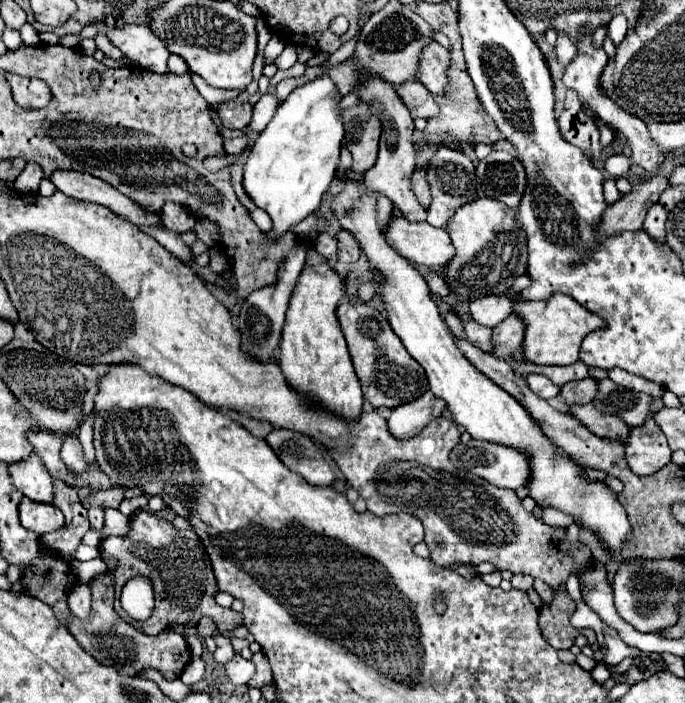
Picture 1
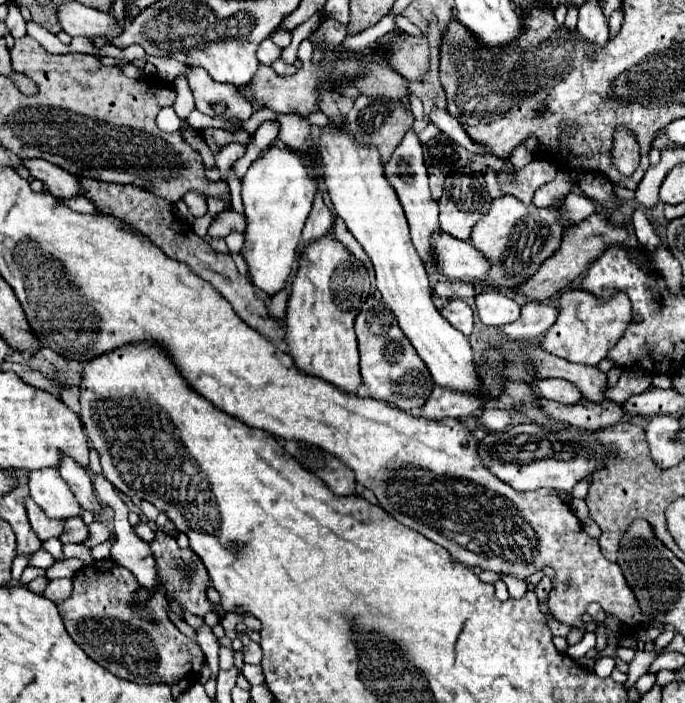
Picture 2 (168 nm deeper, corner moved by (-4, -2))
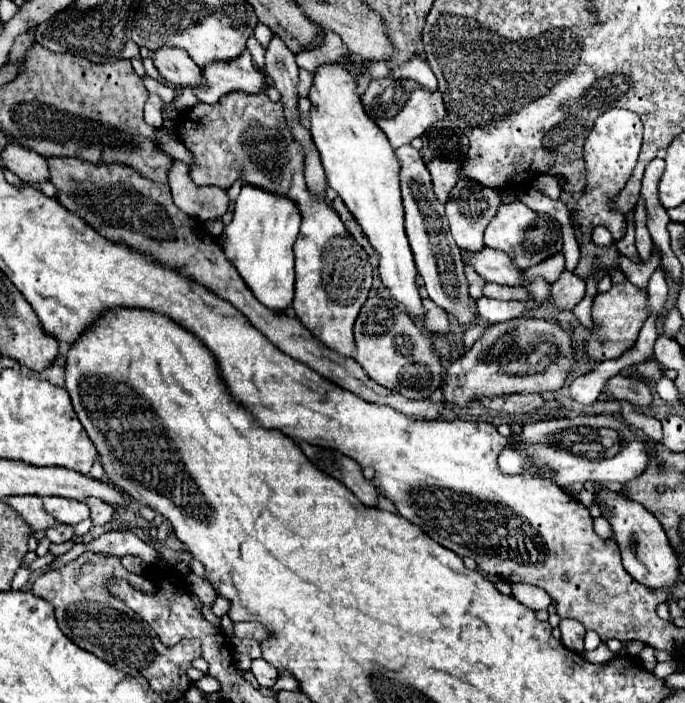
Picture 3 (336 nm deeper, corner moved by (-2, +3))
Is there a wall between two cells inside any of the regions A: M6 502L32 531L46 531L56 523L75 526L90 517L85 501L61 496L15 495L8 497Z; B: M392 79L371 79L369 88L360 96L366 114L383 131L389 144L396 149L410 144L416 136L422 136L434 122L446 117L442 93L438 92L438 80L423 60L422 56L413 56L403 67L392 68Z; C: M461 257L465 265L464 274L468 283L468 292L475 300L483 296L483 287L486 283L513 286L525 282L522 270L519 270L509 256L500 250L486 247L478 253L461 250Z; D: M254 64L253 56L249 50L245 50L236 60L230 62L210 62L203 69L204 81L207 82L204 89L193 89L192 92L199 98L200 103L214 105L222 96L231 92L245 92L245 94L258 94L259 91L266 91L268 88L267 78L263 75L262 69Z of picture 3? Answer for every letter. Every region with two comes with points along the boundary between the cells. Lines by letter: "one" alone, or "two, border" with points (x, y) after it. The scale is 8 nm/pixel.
A: two, border (42, 497), (43, 508), (56, 522)
B: two, border (393, 78), (413, 78), (422, 87), (437, 91)
C: two, border (465, 266), (467, 264), (470, 265), (485, 283)
D: one

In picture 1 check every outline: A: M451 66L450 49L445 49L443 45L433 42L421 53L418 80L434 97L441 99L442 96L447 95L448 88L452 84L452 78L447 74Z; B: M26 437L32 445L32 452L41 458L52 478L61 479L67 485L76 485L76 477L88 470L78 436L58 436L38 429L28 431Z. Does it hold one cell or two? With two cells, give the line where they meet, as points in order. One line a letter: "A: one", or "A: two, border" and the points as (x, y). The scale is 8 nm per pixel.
A: one
B: two, border (62, 436), (59, 456), (67, 470), (76, 476)

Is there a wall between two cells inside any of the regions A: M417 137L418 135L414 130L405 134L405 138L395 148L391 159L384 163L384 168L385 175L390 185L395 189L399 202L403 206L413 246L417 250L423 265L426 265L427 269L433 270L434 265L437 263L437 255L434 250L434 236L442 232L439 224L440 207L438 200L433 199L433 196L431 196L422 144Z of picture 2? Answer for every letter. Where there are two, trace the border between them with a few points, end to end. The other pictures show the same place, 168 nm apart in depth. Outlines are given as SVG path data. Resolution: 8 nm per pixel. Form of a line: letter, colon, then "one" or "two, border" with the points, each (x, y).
A: one

